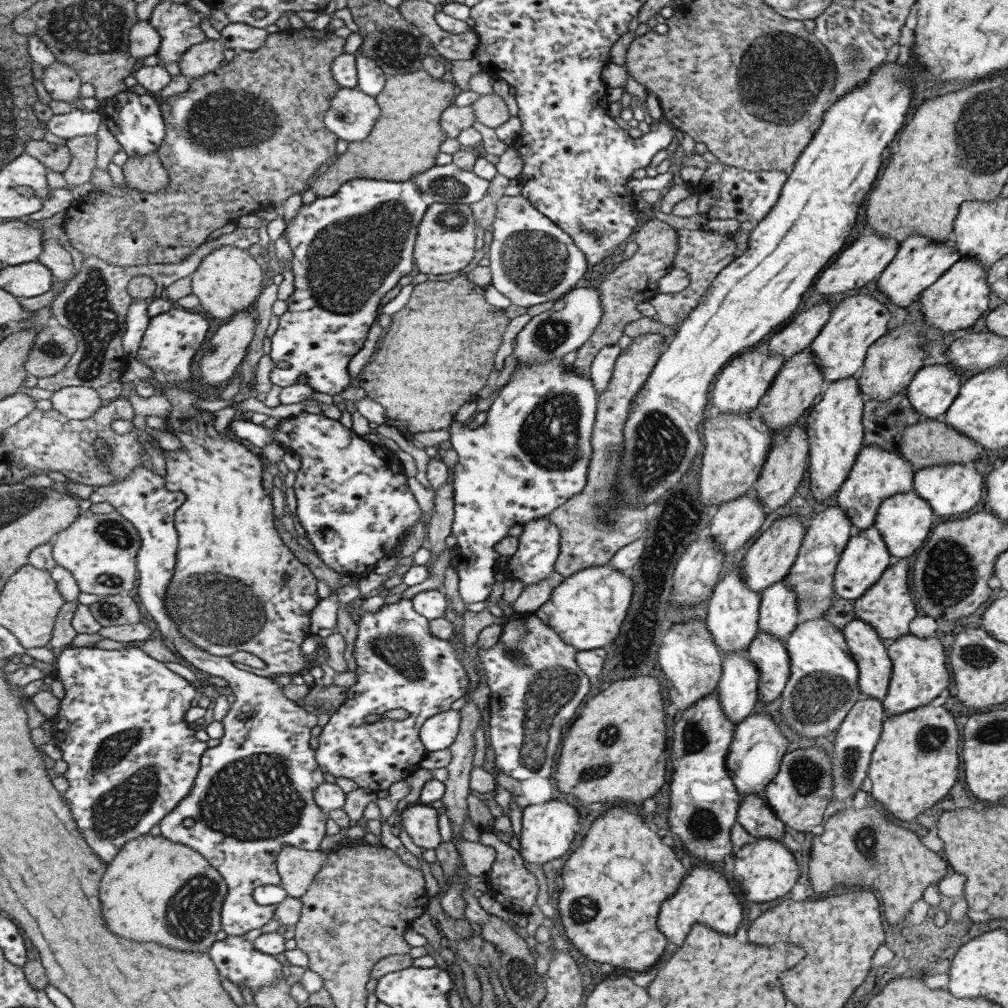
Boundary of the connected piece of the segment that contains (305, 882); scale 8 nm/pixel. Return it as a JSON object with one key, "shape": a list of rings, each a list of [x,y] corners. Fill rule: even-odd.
{"shape":[[[283,845],[276,854],[280,888],[287,896],[299,899],[311,885],[325,859],[325,851],[306,851]]]}

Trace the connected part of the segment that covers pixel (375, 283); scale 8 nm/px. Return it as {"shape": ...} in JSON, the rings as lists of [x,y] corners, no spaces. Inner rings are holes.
{"shape":[[[351,179],[347,180],[335,191],[331,196],[316,196],[310,203],[301,203],[296,210],[295,216],[286,223],[285,229],[282,231],[284,237],[287,239],[287,244],[292,250],[292,257],[290,260],[292,273],[293,292],[287,298],[287,311],[279,316],[277,330],[270,338],[270,352],[269,358],[273,364],[271,372],[268,377],[272,384],[281,386],[281,388],[297,383],[301,374],[305,376],[305,383],[307,383],[315,392],[321,394],[334,395],[347,388],[351,384],[349,372],[347,371],[347,362],[351,357],[357,353],[362,347],[363,342],[367,337],[369,326],[375,323],[378,319],[380,300],[389,292],[395,285],[399,278],[406,276],[411,272],[414,266],[412,259],[412,248],[416,237],[416,228],[427,208],[427,203],[419,194],[418,185],[415,185],[410,179],[403,181],[385,181],[373,179]]]}

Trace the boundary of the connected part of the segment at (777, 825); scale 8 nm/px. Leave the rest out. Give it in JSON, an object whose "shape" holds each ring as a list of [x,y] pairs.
{"shape":[[[762,793],[744,794],[737,807],[735,822],[755,838],[782,840],[785,825],[768,807]]]}

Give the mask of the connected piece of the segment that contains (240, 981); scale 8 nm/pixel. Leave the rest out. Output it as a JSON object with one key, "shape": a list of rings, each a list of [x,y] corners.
{"shape":[[[227,935],[225,939],[215,941],[209,948],[207,954],[213,961],[219,976],[226,978],[234,985],[246,986],[249,990],[255,990],[260,986],[274,984],[280,974],[282,966],[273,955],[259,952],[252,947],[252,942],[243,939],[241,936]]]}

